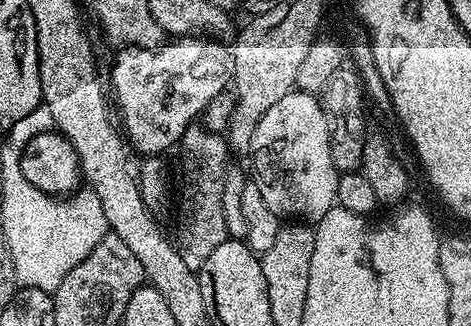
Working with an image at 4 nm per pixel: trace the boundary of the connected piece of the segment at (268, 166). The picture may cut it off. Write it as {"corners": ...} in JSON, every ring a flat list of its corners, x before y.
{"corners":[[292,89,285,97,281,97,281,101,277,101,277,105,273,105,273,109,269,109,269,113,265,113,265,117,261,117,261,125,257,125,257,133,253,133,250,159,251,167,255,170,253,181,259,186,259,192,265,201,265,205,269,205,269,209,274,211,276,215,280,217,292,215,295,218,292,220,295,221,317,221,321,217,325,217,325,213,329,213,332,207,336,206,335,194,337,193,337,185,339,184,339,175,333,165,333,157,331,156,331,127,327,124,327,115,323,112,322,102,312,92]]}

